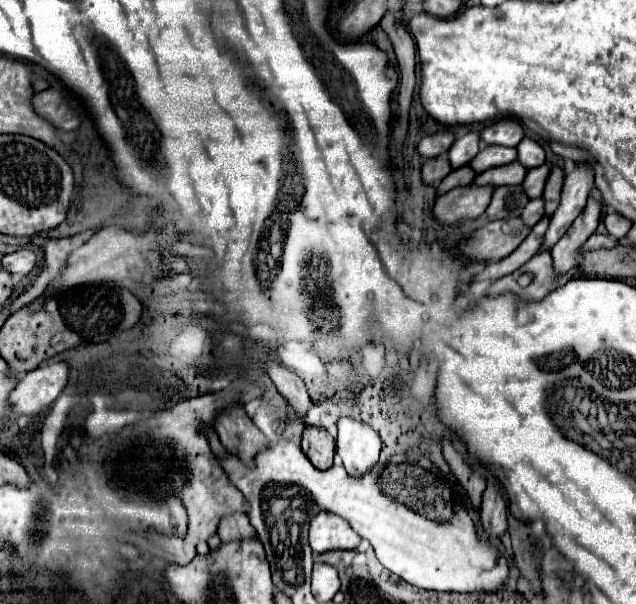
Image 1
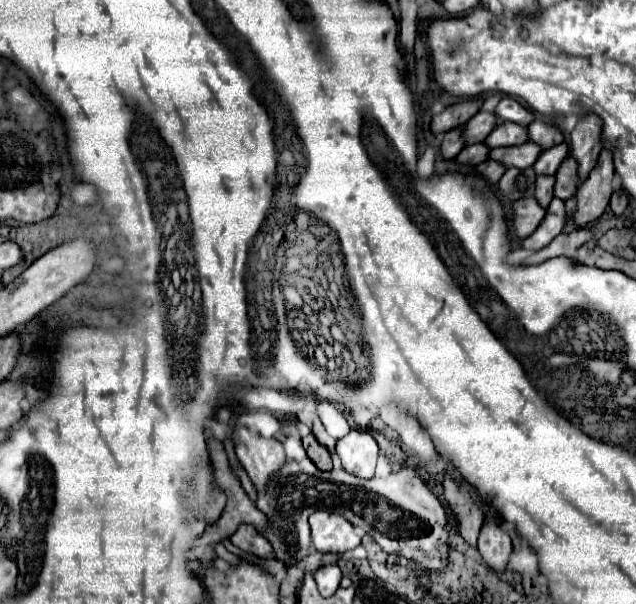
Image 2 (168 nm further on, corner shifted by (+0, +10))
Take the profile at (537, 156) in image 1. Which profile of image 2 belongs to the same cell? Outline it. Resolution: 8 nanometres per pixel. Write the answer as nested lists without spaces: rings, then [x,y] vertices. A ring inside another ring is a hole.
[[[533,121],[527,129],[529,129],[529,141],[537,143],[541,149],[549,149],[563,141],[563,135],[555,127],[551,127],[543,121]]]

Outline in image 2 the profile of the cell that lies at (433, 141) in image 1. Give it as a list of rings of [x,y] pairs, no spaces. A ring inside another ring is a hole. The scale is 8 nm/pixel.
[[[461,101],[435,115],[431,121],[431,133],[445,133],[465,125],[481,107],[481,101]]]

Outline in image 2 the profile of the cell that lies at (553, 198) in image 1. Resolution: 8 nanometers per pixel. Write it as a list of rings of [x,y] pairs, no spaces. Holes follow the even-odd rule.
[[[567,157],[555,173],[555,189],[553,195],[559,199],[569,199],[575,193],[575,175],[577,175],[577,161]]]

